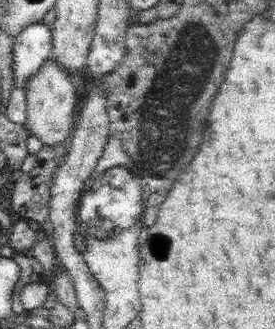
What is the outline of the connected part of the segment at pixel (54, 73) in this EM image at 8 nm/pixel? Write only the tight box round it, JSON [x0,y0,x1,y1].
[26,58,77,147]

